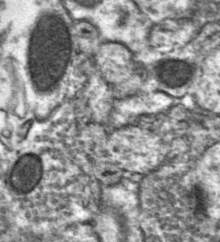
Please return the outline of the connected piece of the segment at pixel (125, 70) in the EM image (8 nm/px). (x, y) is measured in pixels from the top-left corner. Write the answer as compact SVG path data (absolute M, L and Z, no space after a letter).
M103 40L92 58L110 86L123 82L131 74L133 53L124 44Z

